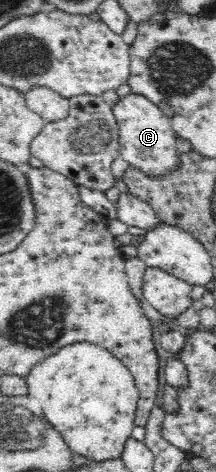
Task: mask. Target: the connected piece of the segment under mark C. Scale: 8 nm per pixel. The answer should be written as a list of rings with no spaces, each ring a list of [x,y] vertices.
[[[132,93],[120,97],[112,110],[119,126],[119,152],[122,159],[148,177],[170,176],[172,172],[180,170],[182,165],[179,156],[184,152],[176,148],[178,136],[169,118],[158,106],[142,95]]]

